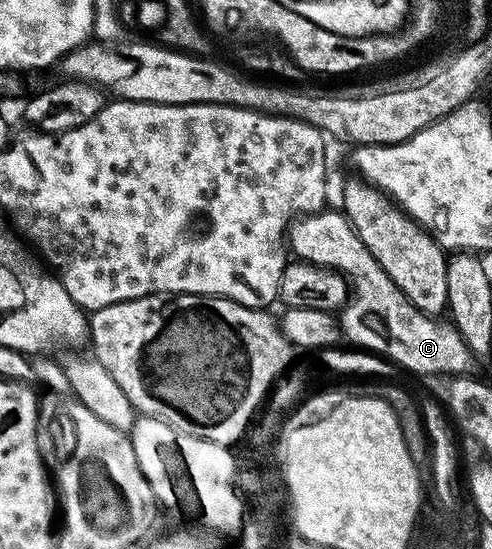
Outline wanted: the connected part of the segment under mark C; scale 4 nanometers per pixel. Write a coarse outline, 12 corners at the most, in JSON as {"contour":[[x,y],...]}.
{"contour":[[341,211],[290,222],[302,262],[346,277],[340,332],[418,376],[465,376],[453,323],[420,311]]}

